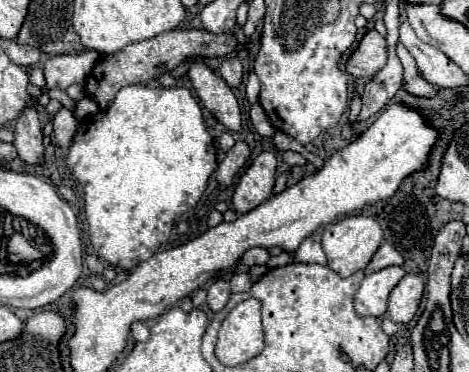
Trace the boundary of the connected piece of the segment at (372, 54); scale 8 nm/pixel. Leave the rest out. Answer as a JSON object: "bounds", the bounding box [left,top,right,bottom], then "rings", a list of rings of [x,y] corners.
{"bounds":[346,30,386,78],"rings":[[[368,30],[358,48],[350,54],[346,62],[346,72],[354,78],[370,78],[386,64],[386,40],[376,32]]]}

